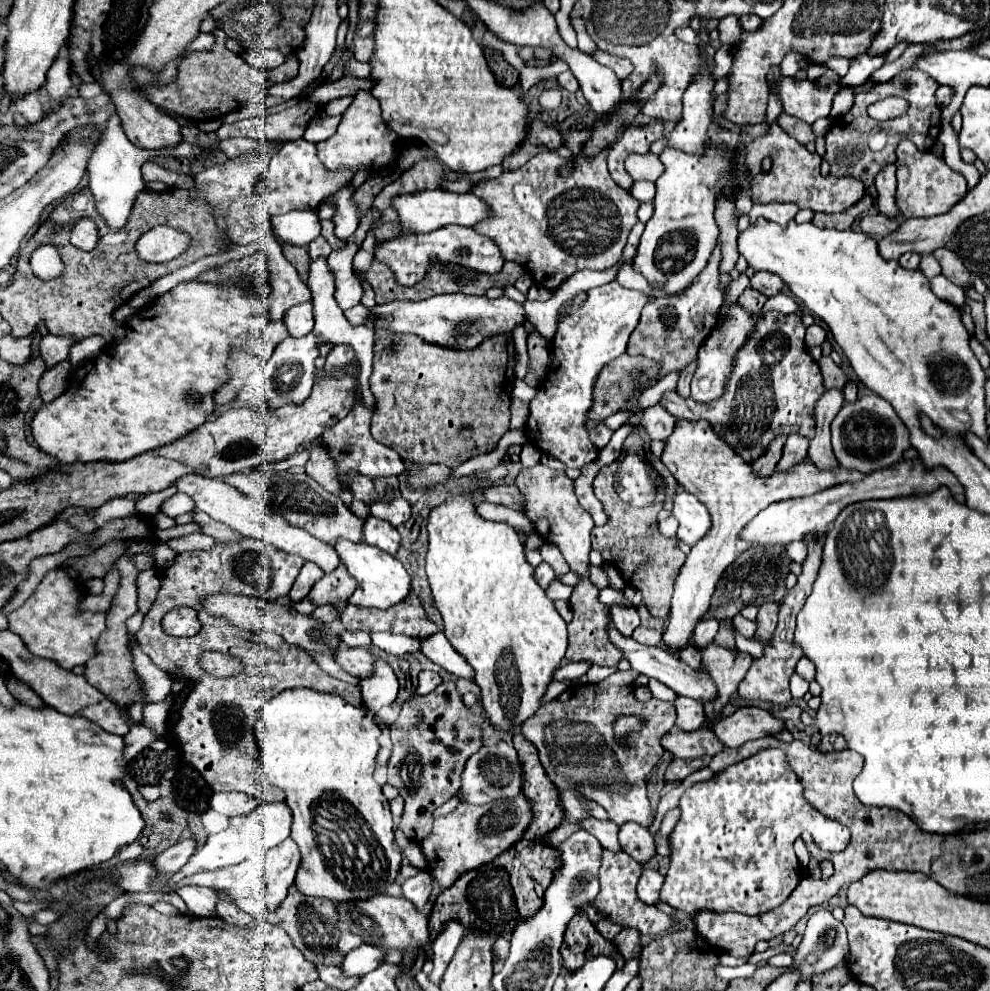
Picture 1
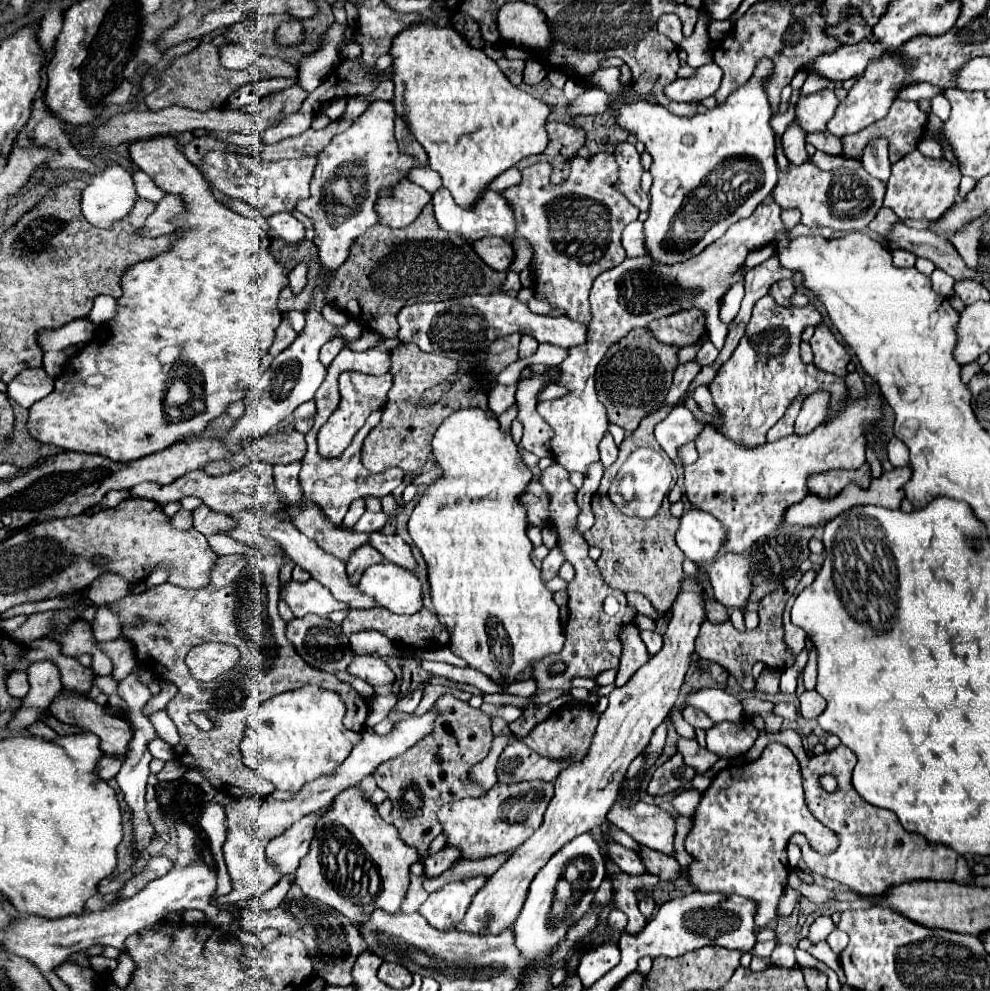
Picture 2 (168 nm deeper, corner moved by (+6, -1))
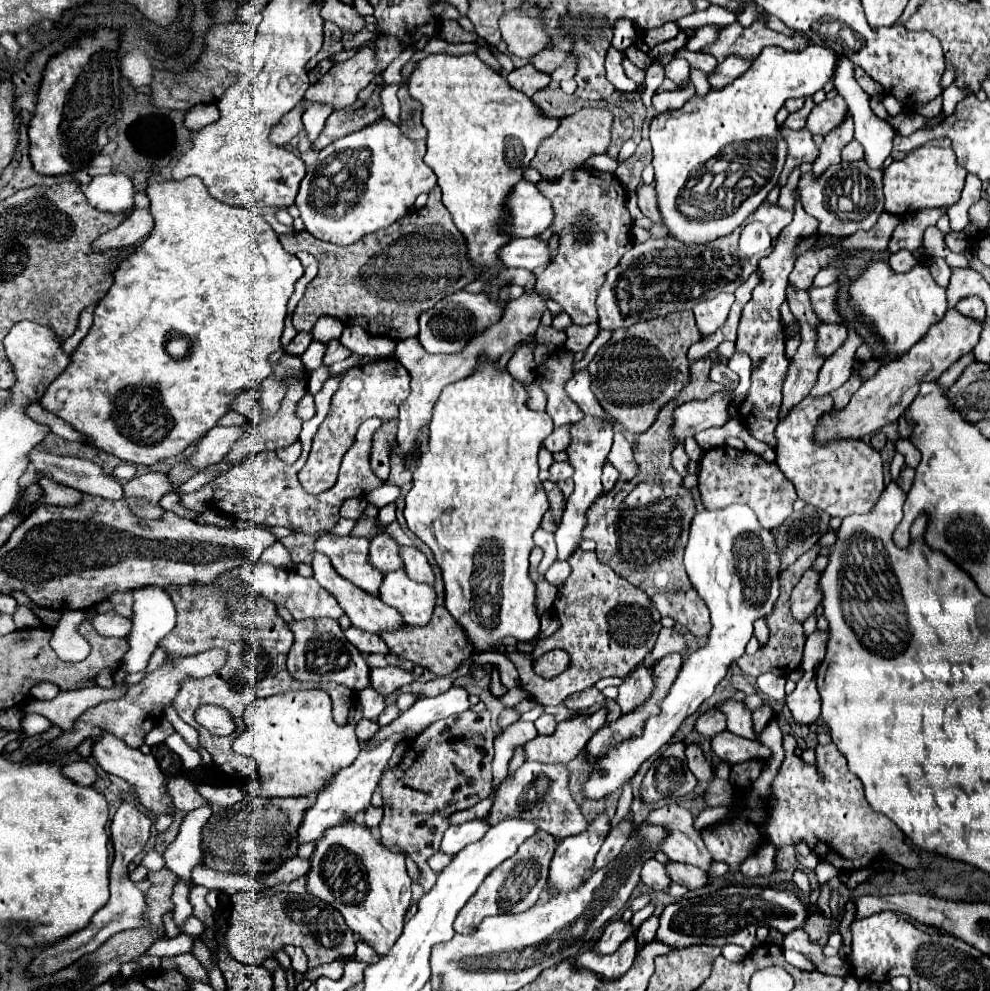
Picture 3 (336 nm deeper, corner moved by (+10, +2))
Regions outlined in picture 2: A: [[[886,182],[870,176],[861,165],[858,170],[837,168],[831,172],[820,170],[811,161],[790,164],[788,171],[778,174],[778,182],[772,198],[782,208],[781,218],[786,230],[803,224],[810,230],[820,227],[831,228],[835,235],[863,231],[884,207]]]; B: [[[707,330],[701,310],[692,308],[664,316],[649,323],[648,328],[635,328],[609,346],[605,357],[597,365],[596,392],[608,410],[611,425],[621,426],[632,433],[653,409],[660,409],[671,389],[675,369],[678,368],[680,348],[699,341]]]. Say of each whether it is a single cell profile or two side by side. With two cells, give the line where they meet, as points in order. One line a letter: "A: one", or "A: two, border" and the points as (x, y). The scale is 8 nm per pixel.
A: two, border (782, 209), (790, 206), (796, 208), (800, 214), (800, 222)
B: two, border (647, 329), (658, 341), (680, 347)

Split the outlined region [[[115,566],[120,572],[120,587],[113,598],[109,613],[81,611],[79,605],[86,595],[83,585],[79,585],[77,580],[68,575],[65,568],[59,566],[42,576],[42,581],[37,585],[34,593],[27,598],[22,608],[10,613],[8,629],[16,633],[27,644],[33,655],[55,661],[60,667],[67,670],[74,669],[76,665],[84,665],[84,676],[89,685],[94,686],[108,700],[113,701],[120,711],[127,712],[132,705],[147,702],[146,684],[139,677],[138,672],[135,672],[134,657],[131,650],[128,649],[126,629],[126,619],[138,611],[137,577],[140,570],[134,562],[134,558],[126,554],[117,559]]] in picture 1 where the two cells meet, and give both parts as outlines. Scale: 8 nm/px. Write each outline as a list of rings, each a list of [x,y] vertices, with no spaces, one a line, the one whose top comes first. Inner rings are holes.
[[[126,554],[117,559],[115,566],[120,572],[120,587],[110,606],[107,630],[96,641],[94,655],[84,663],[84,676],[89,685],[94,686],[108,700],[113,701],[116,708],[127,712],[132,705],[147,702],[146,684],[139,677],[138,672],[135,672],[134,657],[128,649],[126,629],[126,619],[138,611],[137,577],[140,570],[134,558]]]
[[[65,568],[52,569],[42,576],[42,581],[24,606],[10,613],[8,629],[27,644],[33,655],[55,661],[67,670],[84,665],[94,655],[94,645],[107,630],[109,620],[108,612],[81,611],[79,605],[85,595],[83,585],[69,576]]]

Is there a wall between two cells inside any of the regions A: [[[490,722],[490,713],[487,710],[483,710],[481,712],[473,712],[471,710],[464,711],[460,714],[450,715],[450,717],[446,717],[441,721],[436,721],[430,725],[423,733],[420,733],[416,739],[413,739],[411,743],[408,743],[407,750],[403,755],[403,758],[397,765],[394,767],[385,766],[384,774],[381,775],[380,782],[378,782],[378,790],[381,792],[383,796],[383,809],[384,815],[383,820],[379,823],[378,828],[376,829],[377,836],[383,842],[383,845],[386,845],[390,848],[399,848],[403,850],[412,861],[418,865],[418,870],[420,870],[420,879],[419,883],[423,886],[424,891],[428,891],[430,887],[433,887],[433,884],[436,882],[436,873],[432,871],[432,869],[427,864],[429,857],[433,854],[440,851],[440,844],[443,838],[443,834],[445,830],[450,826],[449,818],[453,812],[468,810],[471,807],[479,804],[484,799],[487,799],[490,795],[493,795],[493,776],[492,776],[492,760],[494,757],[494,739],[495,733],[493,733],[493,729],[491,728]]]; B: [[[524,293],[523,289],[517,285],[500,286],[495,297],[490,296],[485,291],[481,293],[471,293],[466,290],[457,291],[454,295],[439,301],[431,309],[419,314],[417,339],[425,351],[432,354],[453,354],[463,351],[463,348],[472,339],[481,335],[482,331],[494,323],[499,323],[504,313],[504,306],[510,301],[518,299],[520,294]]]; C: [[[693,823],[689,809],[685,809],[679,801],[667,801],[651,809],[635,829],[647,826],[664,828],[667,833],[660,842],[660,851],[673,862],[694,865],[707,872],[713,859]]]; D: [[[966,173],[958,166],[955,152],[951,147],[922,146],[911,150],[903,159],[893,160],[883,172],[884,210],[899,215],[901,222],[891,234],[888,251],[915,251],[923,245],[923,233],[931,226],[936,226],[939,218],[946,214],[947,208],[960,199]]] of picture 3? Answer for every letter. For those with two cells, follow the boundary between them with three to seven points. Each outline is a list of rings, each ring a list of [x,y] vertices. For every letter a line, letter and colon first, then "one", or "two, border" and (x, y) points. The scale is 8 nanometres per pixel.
A: one
B: one
C: one
D: two, border (946, 208), (934, 207), (918, 210), (902, 220)

